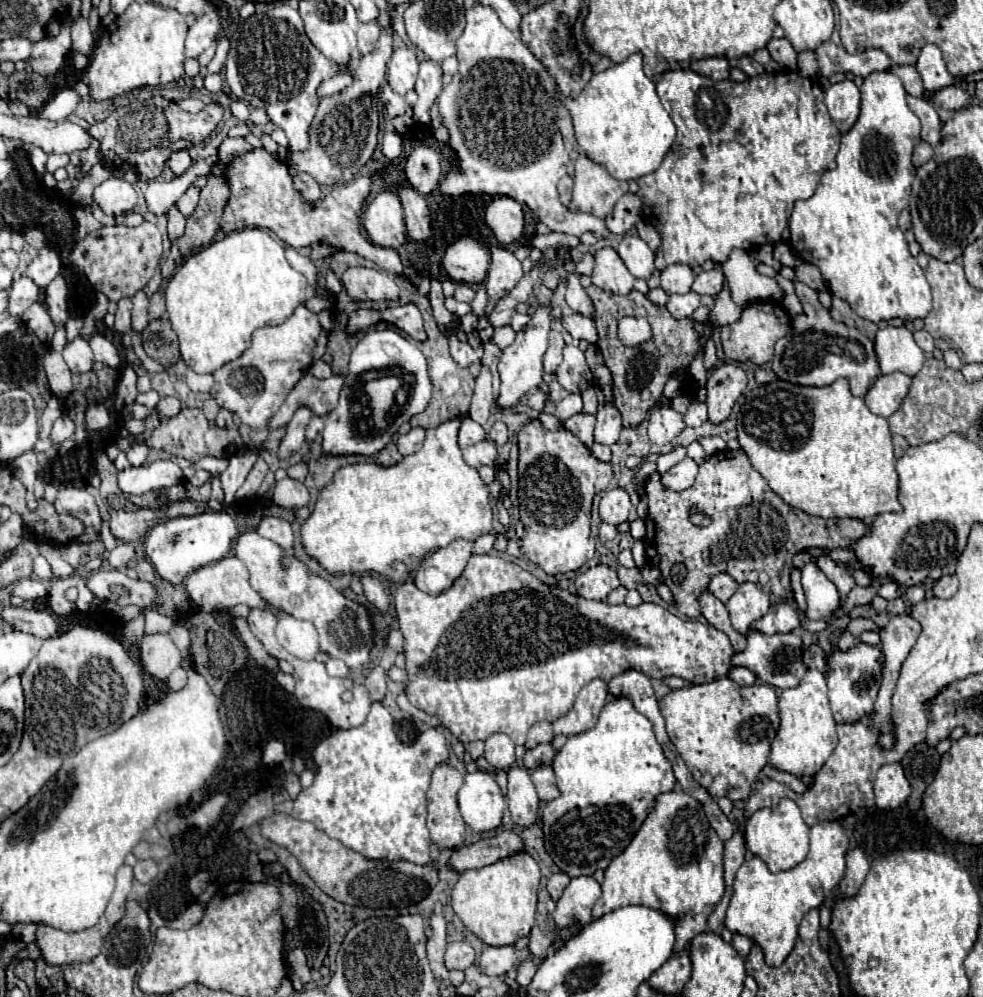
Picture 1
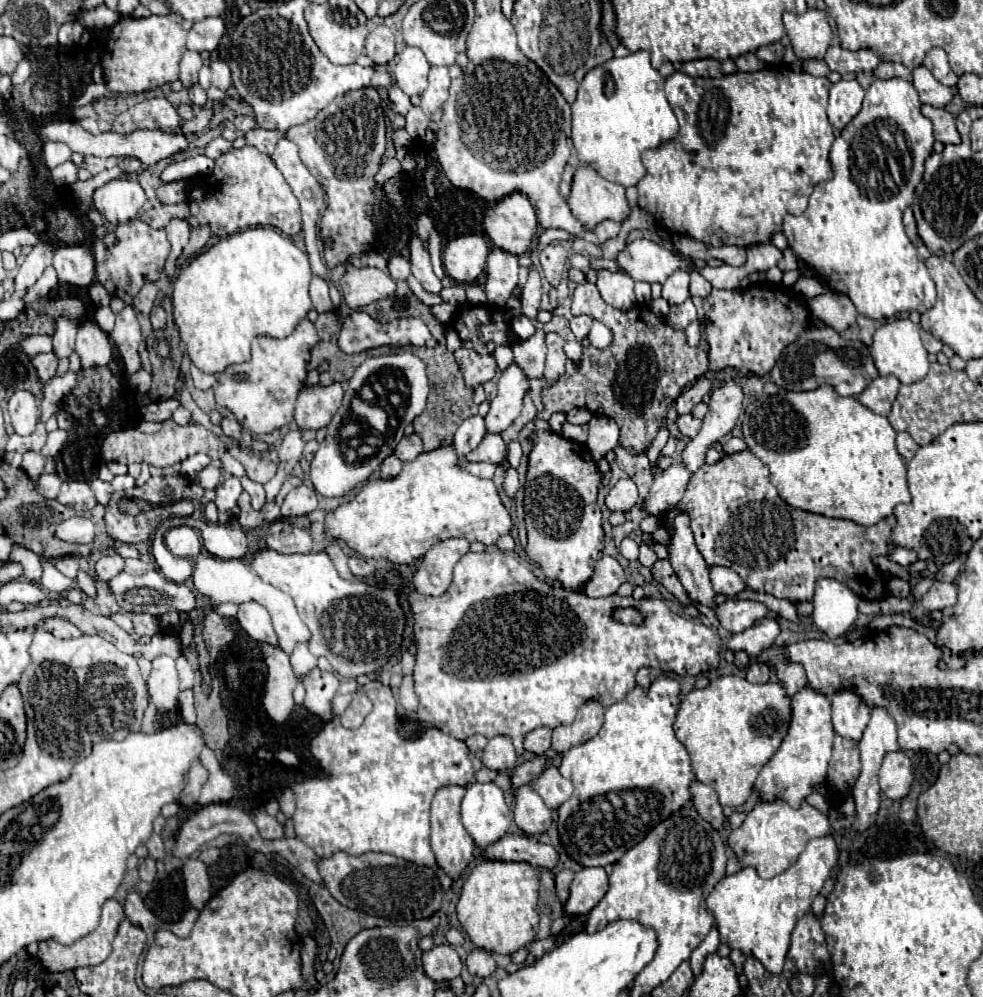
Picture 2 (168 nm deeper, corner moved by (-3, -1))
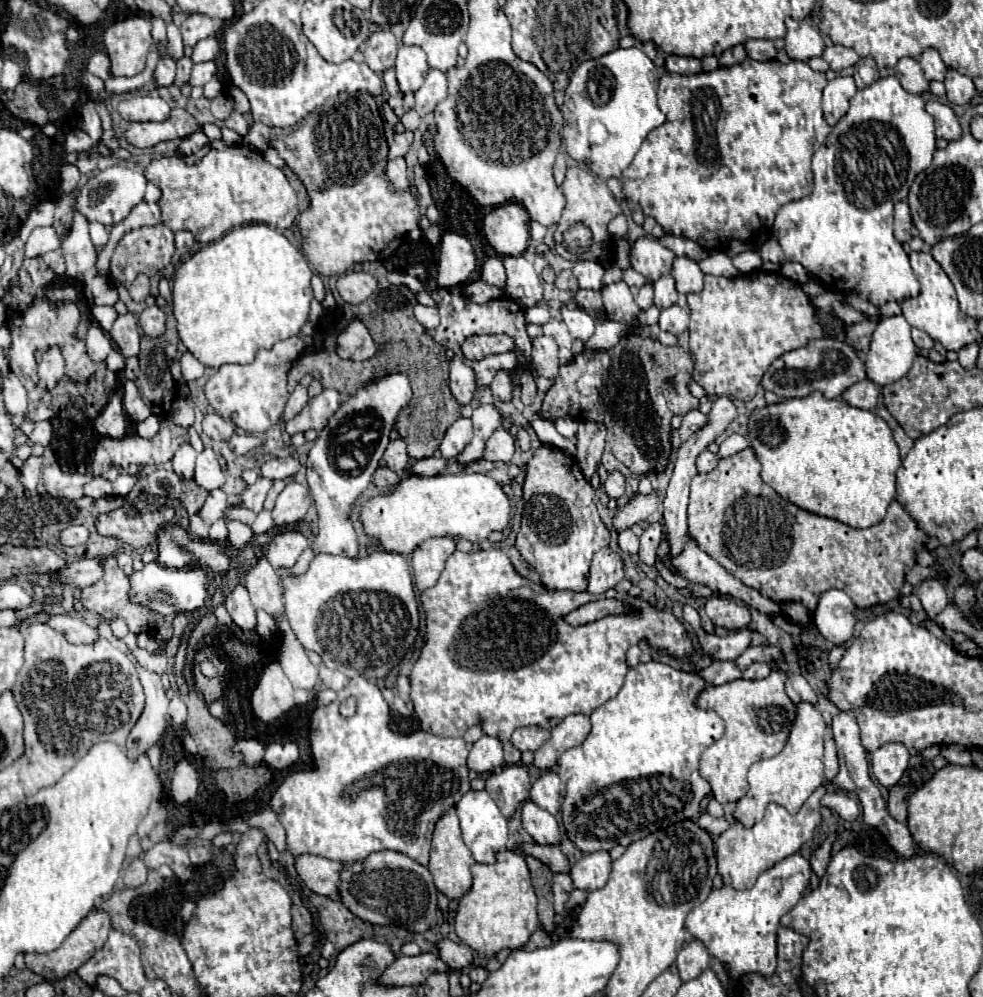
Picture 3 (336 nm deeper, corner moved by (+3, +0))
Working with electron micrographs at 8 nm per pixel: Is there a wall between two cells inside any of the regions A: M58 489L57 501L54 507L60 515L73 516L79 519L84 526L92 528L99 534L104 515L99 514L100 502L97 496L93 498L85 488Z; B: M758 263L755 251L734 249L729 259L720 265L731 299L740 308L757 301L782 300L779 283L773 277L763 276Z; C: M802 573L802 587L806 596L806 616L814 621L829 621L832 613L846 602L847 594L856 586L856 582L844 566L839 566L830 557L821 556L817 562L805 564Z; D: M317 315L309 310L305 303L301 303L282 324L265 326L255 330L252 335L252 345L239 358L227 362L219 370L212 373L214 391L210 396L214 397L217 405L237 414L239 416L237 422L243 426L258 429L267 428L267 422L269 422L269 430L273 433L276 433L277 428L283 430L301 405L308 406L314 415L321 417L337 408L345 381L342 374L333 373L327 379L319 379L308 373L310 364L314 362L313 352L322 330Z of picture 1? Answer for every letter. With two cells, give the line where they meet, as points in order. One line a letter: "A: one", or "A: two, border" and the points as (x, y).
A: one
B: one
C: two, border (816, 562), (820, 570), (835, 585), (839, 595), (838, 604), (840, 607)
D: two, border (308, 373), (288, 392), (280, 407), (269, 421)

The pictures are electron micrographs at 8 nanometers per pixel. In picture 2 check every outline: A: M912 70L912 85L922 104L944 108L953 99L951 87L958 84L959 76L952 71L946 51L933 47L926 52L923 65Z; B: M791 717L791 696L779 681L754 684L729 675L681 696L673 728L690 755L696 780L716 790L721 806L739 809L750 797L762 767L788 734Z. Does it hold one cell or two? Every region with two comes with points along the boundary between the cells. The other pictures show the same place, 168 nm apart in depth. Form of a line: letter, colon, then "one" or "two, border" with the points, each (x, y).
A: two, border (923, 63), (942, 84), (949, 88)
B: one

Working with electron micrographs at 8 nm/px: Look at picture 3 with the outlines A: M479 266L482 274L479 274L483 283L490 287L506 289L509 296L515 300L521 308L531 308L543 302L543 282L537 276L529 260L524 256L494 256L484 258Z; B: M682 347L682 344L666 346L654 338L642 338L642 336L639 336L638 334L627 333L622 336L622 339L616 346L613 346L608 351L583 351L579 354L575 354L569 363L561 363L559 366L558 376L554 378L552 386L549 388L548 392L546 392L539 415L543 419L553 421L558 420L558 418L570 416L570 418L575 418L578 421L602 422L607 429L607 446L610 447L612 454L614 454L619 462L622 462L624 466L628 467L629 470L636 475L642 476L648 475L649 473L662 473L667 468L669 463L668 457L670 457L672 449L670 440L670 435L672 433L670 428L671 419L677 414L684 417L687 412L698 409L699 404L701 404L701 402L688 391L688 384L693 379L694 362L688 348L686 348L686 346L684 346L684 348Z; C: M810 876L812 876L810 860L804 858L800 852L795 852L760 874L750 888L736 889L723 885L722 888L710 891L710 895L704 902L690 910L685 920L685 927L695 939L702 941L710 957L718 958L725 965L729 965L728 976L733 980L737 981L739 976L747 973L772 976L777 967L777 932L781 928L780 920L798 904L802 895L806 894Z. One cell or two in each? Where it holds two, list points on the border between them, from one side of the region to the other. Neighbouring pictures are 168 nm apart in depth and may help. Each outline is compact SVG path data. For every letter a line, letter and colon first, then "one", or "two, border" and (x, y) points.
A: two, border (503, 257), (502, 262), (506, 275), (505, 288)
B: one
C: one

